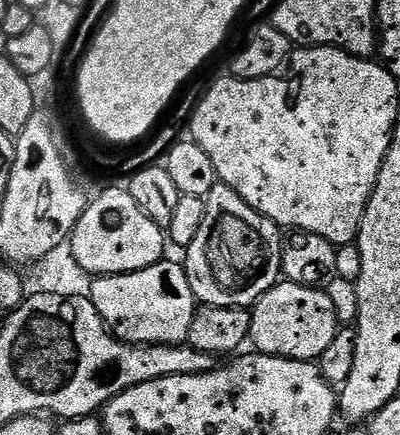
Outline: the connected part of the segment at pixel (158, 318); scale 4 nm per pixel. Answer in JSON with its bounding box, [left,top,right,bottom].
[90,262,196,344]

